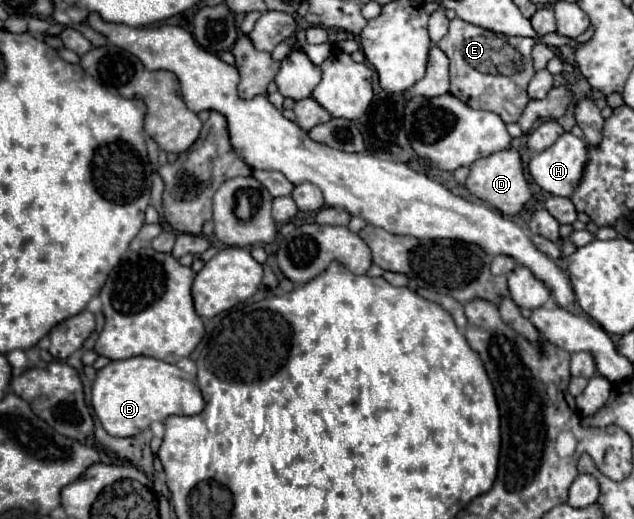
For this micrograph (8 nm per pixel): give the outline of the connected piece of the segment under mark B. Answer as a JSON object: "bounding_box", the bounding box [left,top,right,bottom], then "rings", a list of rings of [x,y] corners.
{"bounding_box":[91,356,205,438],"rings":[[[133,356],[127,360],[109,362],[105,368],[101,368],[93,382],[91,404],[107,434],[117,438],[129,438],[137,434],[137,430],[145,430],[153,422],[165,420],[173,414],[201,414],[205,406],[195,376],[183,372],[175,364],[167,364],[163,360],[147,356]]]}

